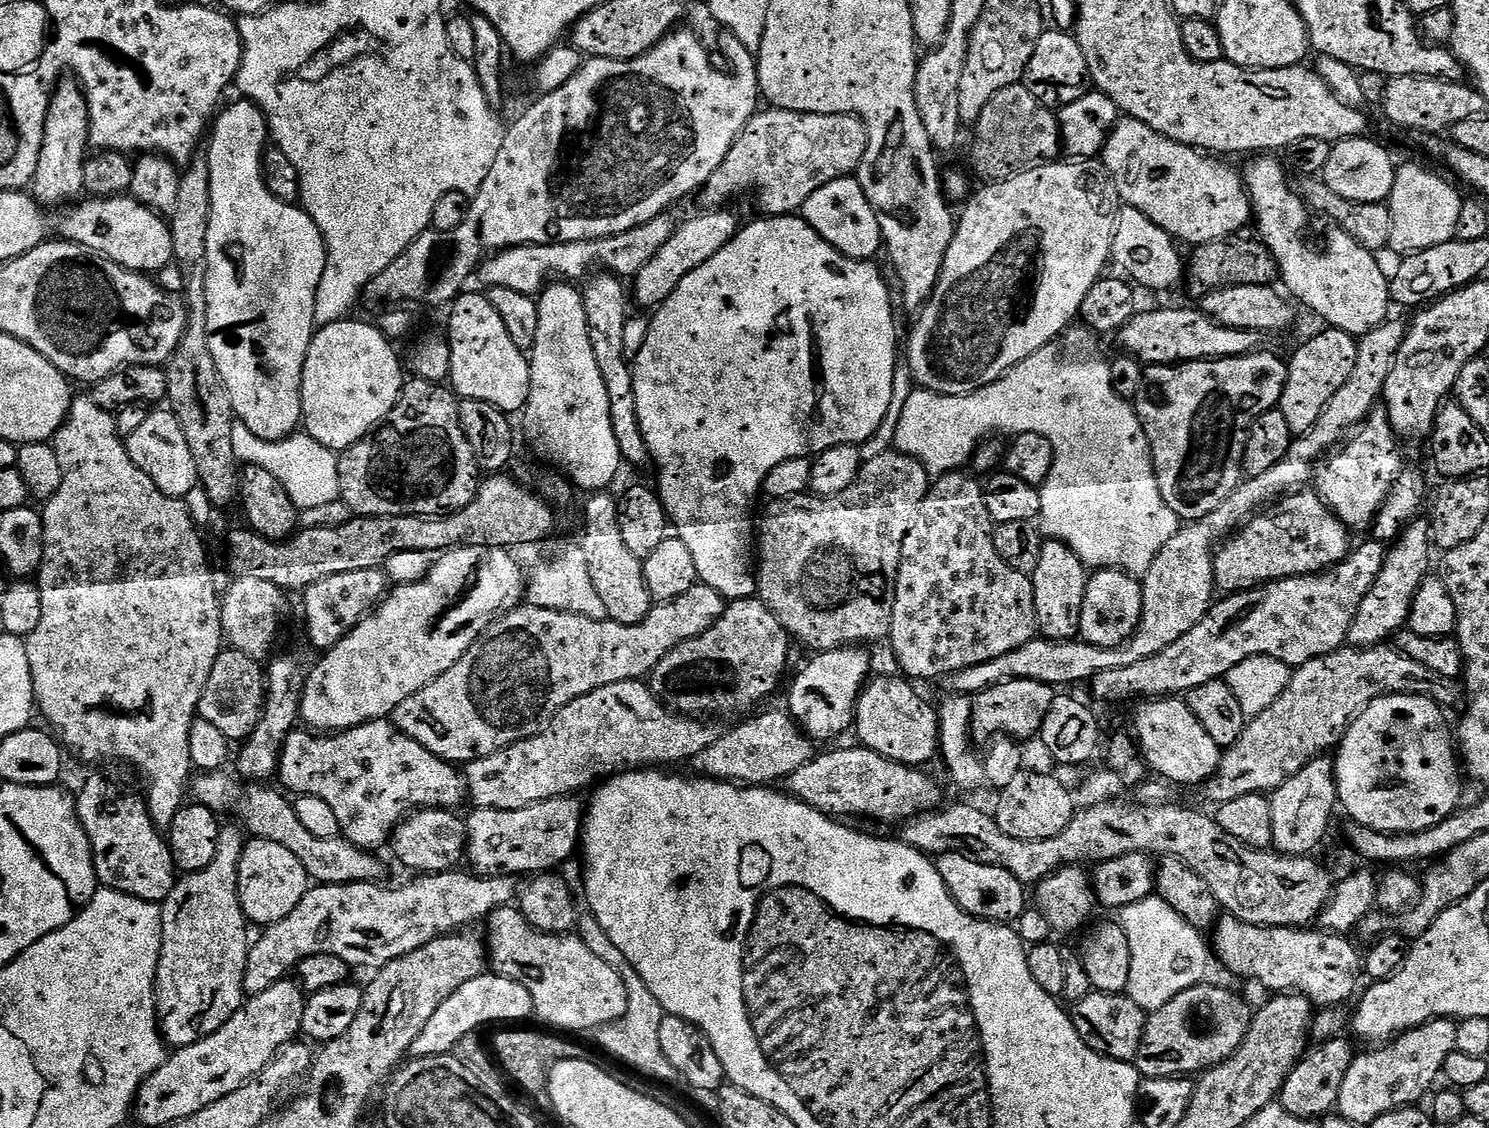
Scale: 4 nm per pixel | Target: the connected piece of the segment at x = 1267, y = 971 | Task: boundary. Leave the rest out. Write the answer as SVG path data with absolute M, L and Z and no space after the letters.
M1224 914L1221 915L1215 929L1214 935L1216 935L1216 948L1214 944L1214 956L1221 960L1230 971L1233 972L1236 976L1245 976L1248 980L1257 980L1264 988L1269 988L1269 993L1272 994L1299 994L1306 997L1307 1000L1311 1000L1313 1005L1319 1006L1320 1008L1334 1008L1337 1006L1347 1005L1349 1002L1348 999L1352 995L1355 997L1356 992L1356 983L1359 982L1360 976L1362 980L1362 956L1361 953L1356 953L1356 948L1354 945L1348 941L1349 937L1344 934L1337 934L1334 932L1329 932L1327 930L1319 930L1320 932L1308 932L1312 930L1305 930L1303 927L1298 928L1259 928L1253 924L1247 924L1242 922L1238 918Z

